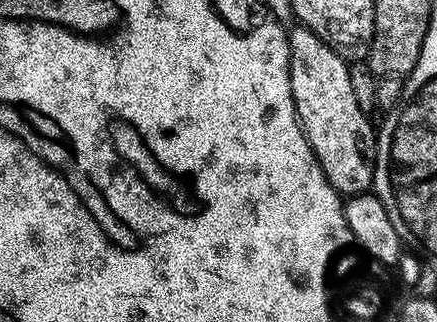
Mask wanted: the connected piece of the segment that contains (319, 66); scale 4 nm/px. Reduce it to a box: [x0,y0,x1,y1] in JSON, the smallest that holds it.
[288,24,375,196]

